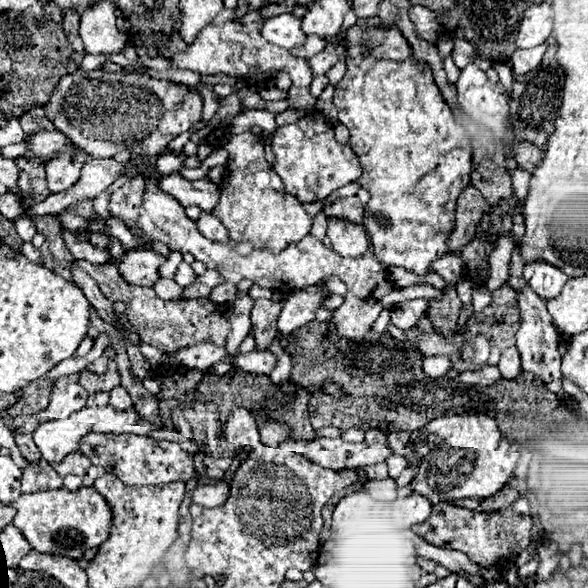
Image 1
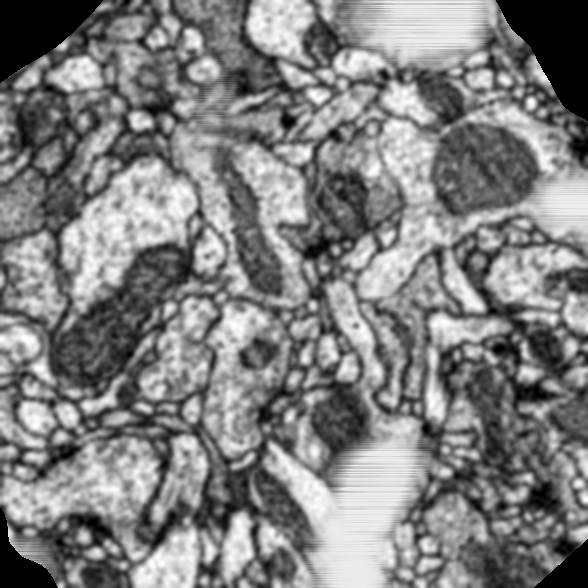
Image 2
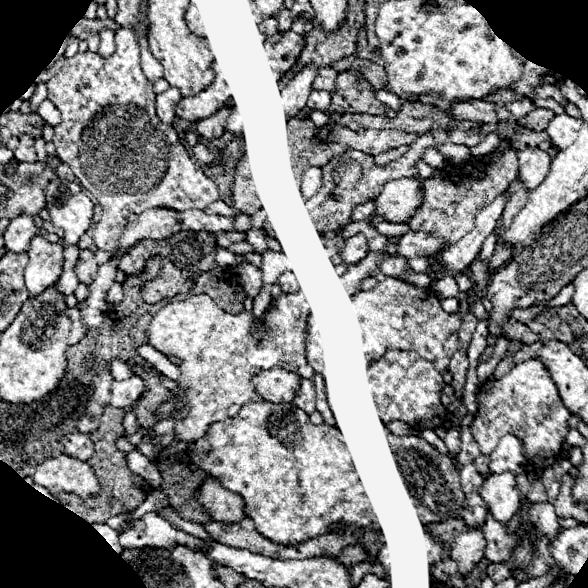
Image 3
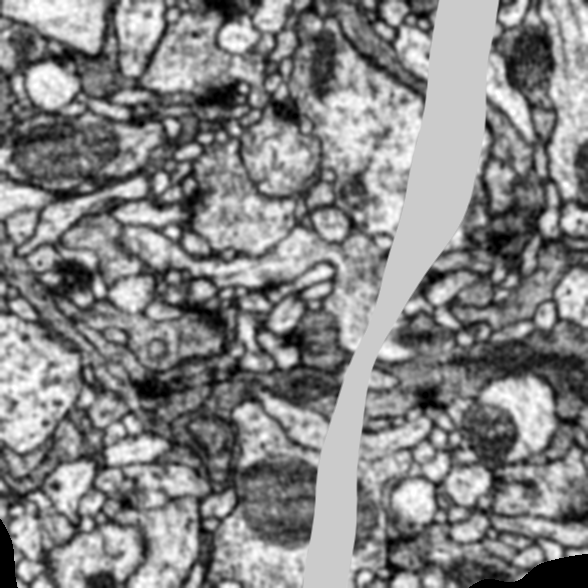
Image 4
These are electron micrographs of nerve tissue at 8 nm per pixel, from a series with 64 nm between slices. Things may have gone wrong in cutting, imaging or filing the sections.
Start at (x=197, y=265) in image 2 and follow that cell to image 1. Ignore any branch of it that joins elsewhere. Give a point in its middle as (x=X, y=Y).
(x=349, y=238)

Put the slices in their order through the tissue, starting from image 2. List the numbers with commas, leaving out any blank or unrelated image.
2, 3, 4, 1

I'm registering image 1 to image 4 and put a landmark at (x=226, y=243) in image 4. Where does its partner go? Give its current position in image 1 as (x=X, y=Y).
(x=243, y=235)

